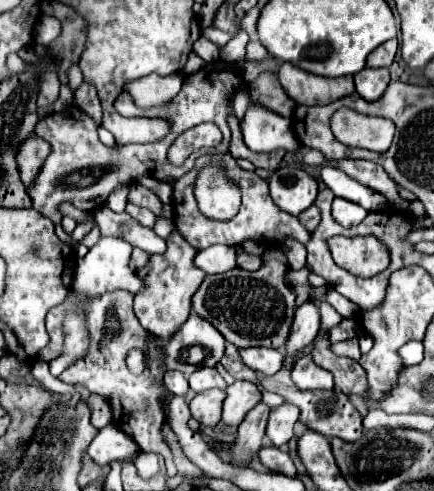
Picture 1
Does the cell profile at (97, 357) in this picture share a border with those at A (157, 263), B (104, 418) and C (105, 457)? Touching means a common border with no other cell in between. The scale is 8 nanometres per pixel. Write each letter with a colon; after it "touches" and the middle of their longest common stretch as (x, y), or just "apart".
A: touches (136, 316)
B: touches (108, 403)
C: touches (125, 433)

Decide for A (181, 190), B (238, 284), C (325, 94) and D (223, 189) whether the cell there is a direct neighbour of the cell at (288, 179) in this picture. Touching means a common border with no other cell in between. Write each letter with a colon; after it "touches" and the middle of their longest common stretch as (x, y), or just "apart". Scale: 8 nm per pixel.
A: touches (276, 204)
B: apart
C: apart
D: apart

